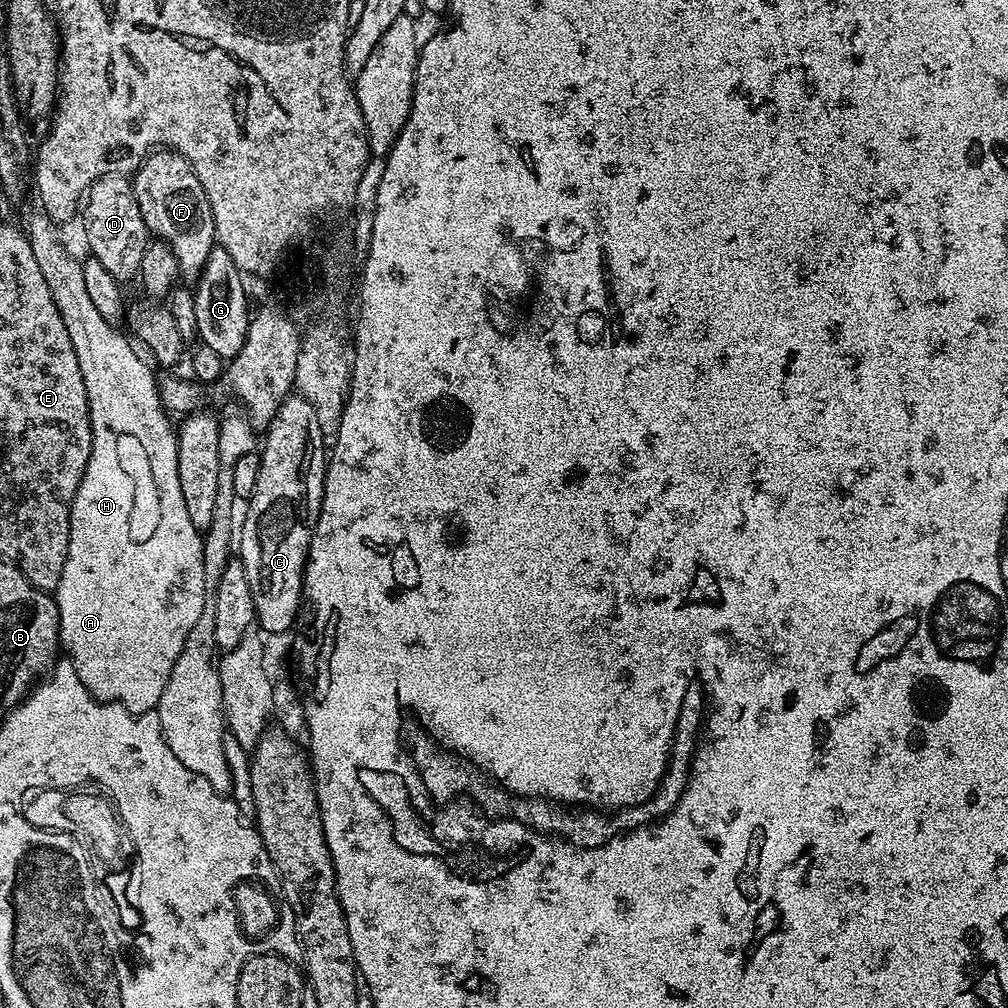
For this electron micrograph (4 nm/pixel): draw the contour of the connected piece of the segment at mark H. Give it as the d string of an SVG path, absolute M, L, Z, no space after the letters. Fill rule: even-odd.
M41 215L39 219L40 220L32 220L29 222L28 228L26 227L26 235L28 237L28 241L30 242L30 250L34 250L34 258L38 261L38 266L42 270L42 278L46 278L46 286L50 286L50 294L54 298L54 306L58 306L58 314L62 314L62 322L66 322L66 334L70 334L70 342L74 346L74 354L78 354L78 370L82 370L82 378L86 382L86 398L88 399L88 413L90 414L90 426L92 427L92 449L90 450L90 458L86 462L86 470L82 474L82 482L78 482L78 490L74 494L74 502L72 503L72 509L70 510L70 542L68 543L68 549L66 550L66 566L62 566L62 578L58 578L58 586L54 589L54 599L56 605L58 606L58 614L60 615L60 618L66 618L66 614L68 614L68 612L66 612L66 608L70 610L70 608L78 606L78 602L80 602L80 578L82 578L82 582L86 582L86 588L92 588L92 586L94 586L94 588L100 588L100 584L96 584L96 582L106 582L106 584L102 586L102 588L106 588L106 596L108 596L108 592L112 592L114 582L120 582L120 578L122 578L122 622L124 622L126 626L122 626L122 632L116 632L116 636L114 636L114 638L116 638L120 644L118 644L118 652L114 652L110 658L114 658L114 662L116 662L116 666L118 666L116 674L120 676L120 682L122 682L122 684L126 684L129 710L135 713L151 712L155 709L156 703L162 698L162 690L166 690L166 682L174 670L174 662L178 662L178 654L182 654L182 646L186 642L186 638L190 634L190 630L194 628L194 622L198 620L202 610L206 607L206 593L204 590L204 536L202 535L201 529L196 528L194 526L194 522L190 522L190 514L186 511L186 498L182 498L182 482L178 482L178 450L176 449L177 433L174 431L174 424L171 424L171 422L168 421L168 419L170 419L169 413L160 402L160 385L158 383L158 376L155 376L155 374L152 373L153 365L149 363L147 359L144 361L143 358L140 357L130 345L128 345L129 337L125 335L123 331L120 333L119 331L121 329L119 327L106 322L106 318L102 318L102 314L98 314L98 310L94 307L94 302L89 297L86 290L86 281L82 278L82 270L84 269L83 263L81 263L79 259L76 261L75 258L68 253L67 246L60 241L60 232L56 229L59 227L57 227L54 221L46 215Z

